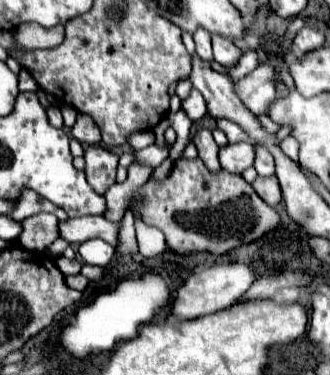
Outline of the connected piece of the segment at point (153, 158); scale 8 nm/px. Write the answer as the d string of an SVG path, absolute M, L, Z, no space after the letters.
M156 144L148 146L148 148L142 148L138 152L134 152L136 156L136 164L142 164L142 166L148 166L148 168L158 168L162 164L162 160L168 158L168 150L162 150L158 148Z

